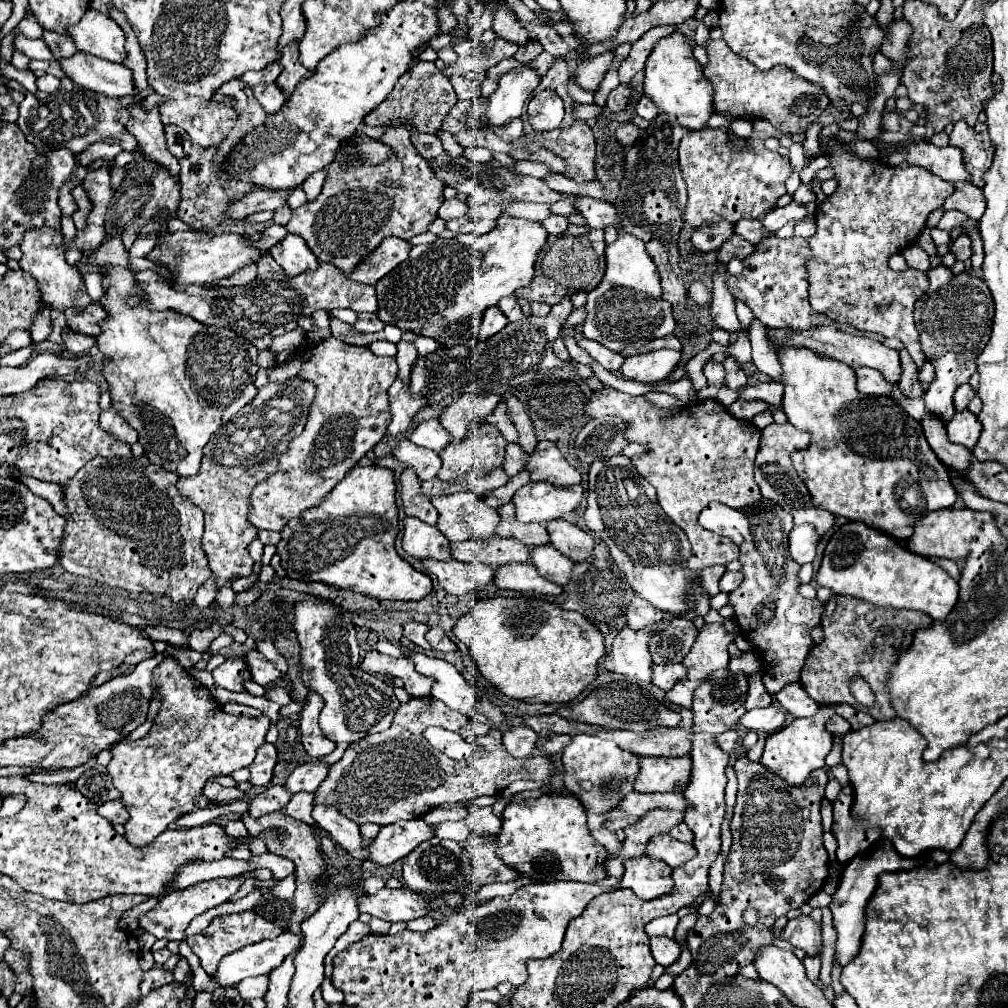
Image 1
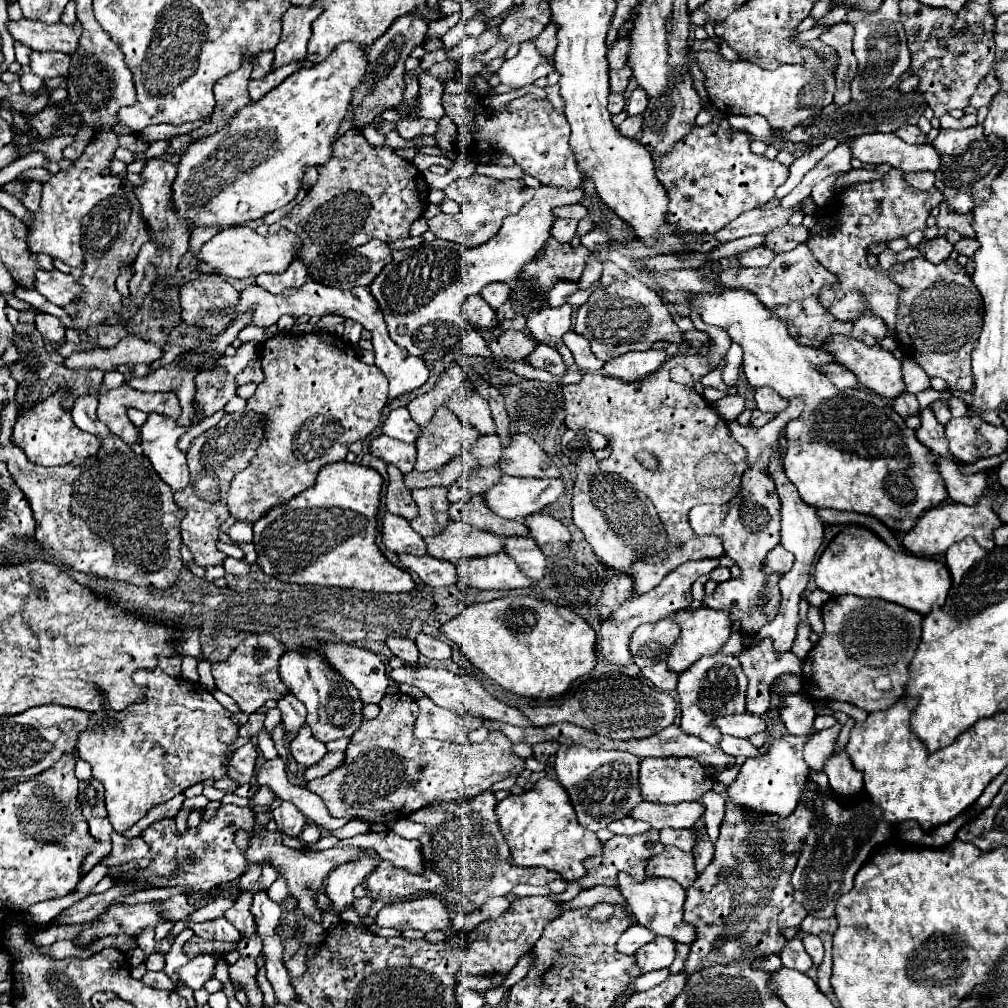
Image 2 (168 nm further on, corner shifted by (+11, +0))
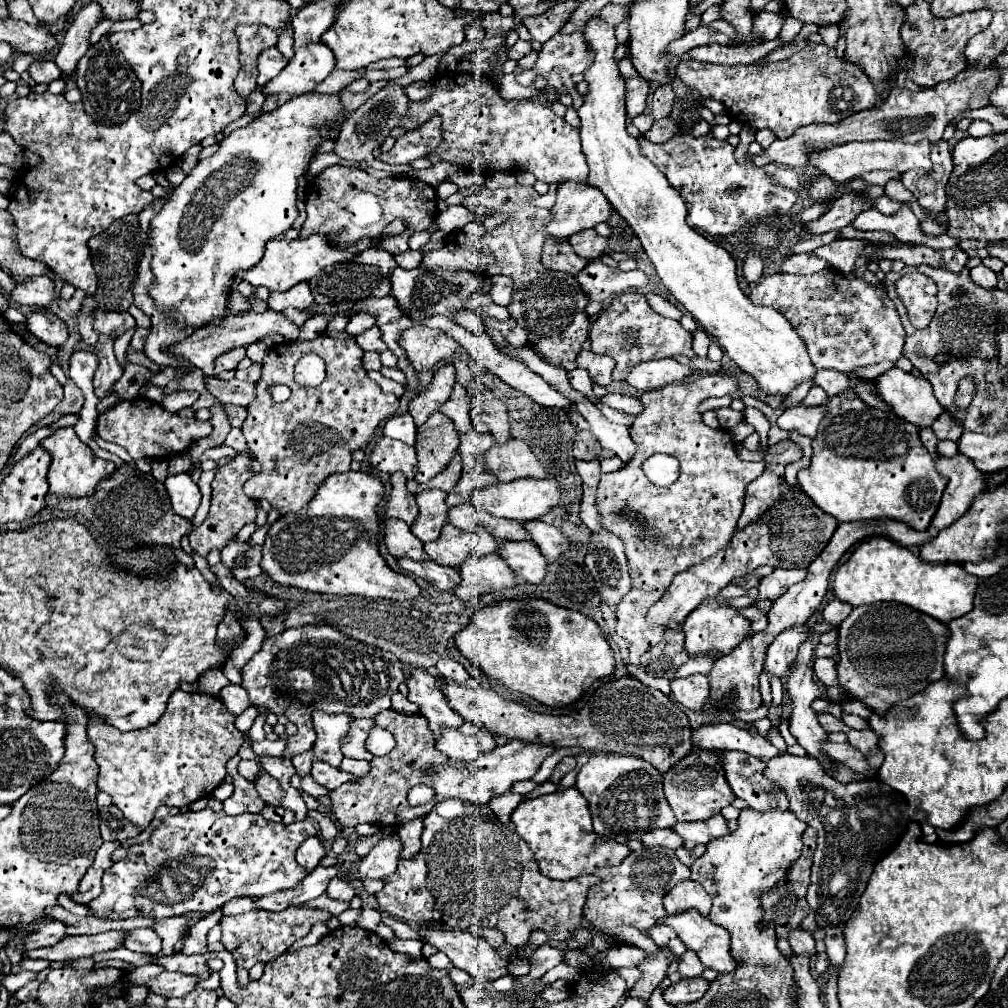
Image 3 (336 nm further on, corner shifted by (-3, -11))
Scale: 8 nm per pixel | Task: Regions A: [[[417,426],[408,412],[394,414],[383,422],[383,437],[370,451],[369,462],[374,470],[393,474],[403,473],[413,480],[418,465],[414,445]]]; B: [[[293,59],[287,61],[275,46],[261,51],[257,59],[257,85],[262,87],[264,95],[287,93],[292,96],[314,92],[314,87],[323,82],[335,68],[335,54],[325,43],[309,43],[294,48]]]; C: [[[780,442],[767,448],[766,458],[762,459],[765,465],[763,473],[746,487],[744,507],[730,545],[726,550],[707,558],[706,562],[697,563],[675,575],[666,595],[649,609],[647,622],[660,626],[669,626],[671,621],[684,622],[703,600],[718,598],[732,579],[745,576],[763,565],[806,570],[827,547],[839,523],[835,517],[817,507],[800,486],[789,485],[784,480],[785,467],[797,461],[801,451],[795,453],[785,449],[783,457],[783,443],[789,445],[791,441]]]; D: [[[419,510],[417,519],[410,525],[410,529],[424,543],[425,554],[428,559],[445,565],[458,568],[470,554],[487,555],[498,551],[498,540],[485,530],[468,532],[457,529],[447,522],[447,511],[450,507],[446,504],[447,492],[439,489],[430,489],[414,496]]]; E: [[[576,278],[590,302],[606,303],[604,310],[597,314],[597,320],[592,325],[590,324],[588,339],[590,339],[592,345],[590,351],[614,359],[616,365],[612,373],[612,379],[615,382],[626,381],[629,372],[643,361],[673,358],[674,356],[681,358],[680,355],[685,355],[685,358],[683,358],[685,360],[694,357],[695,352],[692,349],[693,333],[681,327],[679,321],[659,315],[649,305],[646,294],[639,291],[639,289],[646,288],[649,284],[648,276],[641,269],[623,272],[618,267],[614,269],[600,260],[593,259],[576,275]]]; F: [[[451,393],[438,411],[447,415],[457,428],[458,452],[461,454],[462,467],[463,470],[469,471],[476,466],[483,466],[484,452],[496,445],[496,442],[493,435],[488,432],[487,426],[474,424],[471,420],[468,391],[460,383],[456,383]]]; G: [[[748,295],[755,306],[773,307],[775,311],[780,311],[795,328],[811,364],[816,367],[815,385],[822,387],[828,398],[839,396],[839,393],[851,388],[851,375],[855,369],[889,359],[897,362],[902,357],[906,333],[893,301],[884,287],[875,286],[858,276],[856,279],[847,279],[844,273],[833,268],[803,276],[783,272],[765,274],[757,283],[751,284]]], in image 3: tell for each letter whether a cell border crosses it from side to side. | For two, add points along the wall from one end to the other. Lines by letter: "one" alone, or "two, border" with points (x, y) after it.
A: two, border (383, 436), (386, 435), (397, 439), (413, 447)
B: two, border (287, 61), (274, 77), (262, 87)
C: two, border (784, 480), (778, 484), (782, 495), (755, 520), (737, 528)
D: two, border (447, 522), (441, 528), (436, 538), (424, 543)
E: two, border (638, 290), (629, 289), (616, 294), (606, 303)
F: two, border (458, 432), (470, 429), (487, 432)
G: two, border (816, 370), (841, 370), (850, 375)

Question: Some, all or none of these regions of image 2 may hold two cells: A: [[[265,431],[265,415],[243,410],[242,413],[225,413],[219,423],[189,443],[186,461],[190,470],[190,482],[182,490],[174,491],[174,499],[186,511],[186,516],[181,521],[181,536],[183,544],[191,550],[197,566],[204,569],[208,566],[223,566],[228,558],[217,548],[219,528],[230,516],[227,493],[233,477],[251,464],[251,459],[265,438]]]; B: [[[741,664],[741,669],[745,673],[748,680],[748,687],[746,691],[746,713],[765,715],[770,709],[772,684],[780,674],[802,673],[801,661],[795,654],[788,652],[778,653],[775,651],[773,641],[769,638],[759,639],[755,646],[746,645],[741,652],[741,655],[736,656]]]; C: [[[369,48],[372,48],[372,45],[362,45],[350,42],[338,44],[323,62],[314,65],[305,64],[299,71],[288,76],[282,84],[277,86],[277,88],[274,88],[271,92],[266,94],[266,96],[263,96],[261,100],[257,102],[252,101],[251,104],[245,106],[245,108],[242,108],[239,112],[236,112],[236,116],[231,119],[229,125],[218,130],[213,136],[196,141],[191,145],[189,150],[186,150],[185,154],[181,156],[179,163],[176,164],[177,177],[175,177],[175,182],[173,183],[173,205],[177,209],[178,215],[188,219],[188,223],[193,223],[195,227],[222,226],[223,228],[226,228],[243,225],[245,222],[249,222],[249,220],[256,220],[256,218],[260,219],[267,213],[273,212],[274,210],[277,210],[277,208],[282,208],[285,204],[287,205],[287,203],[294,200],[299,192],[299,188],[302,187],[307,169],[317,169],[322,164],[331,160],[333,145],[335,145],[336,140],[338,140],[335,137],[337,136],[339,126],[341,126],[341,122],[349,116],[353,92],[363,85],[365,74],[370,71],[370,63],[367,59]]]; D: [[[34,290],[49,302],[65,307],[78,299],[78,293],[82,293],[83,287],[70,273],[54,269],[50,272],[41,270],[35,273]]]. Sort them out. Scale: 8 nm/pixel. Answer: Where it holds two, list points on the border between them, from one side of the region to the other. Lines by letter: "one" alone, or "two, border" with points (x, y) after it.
A: one
B: one
C: one
D: one

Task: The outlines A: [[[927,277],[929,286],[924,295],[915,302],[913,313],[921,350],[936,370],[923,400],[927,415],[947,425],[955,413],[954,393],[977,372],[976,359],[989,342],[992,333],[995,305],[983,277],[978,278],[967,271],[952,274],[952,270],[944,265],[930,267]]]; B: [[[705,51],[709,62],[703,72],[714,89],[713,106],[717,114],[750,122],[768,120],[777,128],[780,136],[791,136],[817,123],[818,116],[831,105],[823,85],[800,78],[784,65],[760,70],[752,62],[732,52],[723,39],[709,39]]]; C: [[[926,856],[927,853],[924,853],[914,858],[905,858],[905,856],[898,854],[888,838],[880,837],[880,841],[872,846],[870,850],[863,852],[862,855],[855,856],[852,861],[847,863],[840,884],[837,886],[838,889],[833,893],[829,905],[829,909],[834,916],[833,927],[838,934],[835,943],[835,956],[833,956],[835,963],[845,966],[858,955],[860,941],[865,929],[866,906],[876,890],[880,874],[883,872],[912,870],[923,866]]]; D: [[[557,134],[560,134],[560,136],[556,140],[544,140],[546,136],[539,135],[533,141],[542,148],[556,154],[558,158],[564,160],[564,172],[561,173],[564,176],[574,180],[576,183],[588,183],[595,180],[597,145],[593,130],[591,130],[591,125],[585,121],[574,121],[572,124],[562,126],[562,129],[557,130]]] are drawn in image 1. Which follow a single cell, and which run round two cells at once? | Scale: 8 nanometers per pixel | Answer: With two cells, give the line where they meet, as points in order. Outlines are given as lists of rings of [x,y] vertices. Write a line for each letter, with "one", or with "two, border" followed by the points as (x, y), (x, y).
A: one
B: one
C: one
D: one

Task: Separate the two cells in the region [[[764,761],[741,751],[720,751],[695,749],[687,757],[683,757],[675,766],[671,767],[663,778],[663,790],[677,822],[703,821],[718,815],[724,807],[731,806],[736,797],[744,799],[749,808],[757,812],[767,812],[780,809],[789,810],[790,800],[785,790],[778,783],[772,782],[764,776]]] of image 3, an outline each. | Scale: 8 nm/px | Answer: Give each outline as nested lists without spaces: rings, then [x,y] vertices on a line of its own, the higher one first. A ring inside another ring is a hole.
[[[695,749],[671,767],[663,778],[663,790],[677,822],[703,821],[731,806],[736,796],[724,775],[719,755],[712,750]]]
[[[714,750],[719,755],[731,790],[757,812],[789,810],[790,800],[778,783],[764,776],[764,761],[741,751]]]

